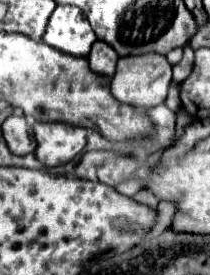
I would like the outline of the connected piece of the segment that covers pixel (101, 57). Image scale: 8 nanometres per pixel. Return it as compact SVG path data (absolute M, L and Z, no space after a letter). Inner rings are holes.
M95 41L87 59L89 59L89 65L91 65L93 71L97 71L101 75L107 75L107 77L115 75L115 65L117 65L119 55L105 41Z

